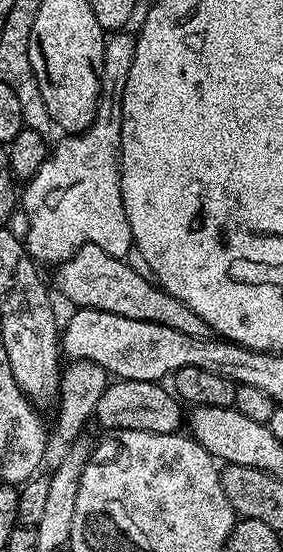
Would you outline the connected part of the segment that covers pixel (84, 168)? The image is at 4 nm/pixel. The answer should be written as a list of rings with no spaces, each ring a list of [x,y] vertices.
[[[128,31],[113,32],[111,36],[104,42],[104,58],[102,59],[102,71],[100,72],[100,102],[96,108],[96,118],[94,123],[90,123],[88,129],[84,129],[80,133],[61,136],[61,141],[55,142],[54,148],[49,152],[48,157],[42,163],[42,167],[38,167],[38,175],[34,175],[22,189],[22,213],[24,209],[24,217],[28,220],[28,237],[26,236],[26,244],[28,246],[28,254],[31,255],[33,261],[59,266],[62,261],[69,261],[77,251],[84,245],[97,245],[102,247],[102,251],[106,251],[115,257],[127,258],[128,252],[133,252],[132,232],[130,231],[130,223],[126,219],[126,211],[122,203],[122,191],[120,190],[120,140],[122,139],[122,95],[128,88],[128,72],[130,66],[134,63],[134,51],[136,50],[136,37],[129,34]]]

